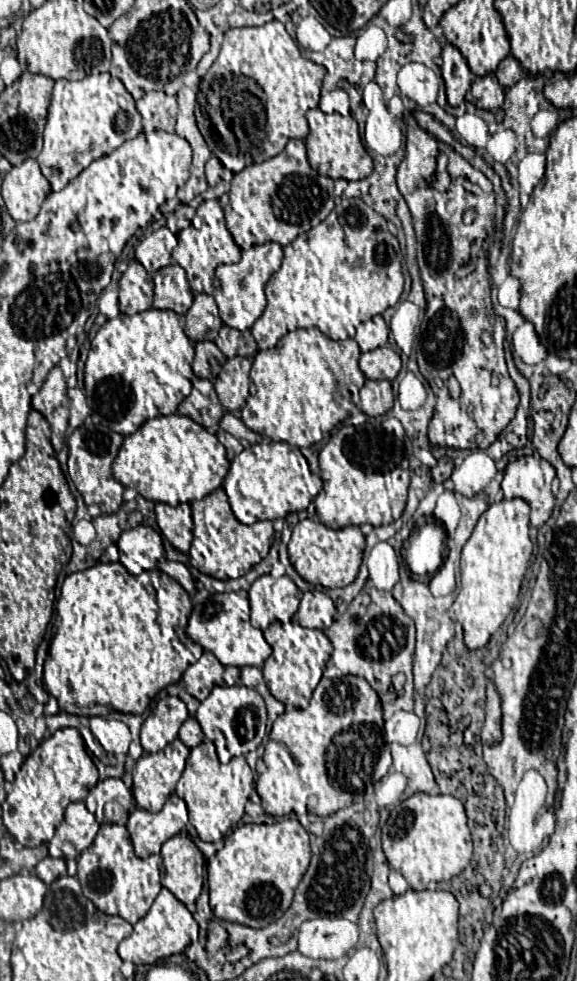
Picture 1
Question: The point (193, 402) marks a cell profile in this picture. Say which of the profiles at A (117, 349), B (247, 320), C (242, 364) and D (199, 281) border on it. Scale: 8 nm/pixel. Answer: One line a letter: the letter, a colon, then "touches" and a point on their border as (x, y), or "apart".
A: touches (188, 395)
B: apart
C: touches (218, 397)
D: apart

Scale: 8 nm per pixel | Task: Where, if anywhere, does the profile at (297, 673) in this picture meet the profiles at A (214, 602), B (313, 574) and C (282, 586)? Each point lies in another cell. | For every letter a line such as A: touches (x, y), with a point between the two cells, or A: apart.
A: touches (269, 646)
B: apart
C: touches (279, 621)

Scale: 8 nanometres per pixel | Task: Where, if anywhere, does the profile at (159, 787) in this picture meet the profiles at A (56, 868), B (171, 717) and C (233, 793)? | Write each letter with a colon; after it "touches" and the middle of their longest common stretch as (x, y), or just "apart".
A: apart
B: touches (161, 748)
C: touches (183, 770)

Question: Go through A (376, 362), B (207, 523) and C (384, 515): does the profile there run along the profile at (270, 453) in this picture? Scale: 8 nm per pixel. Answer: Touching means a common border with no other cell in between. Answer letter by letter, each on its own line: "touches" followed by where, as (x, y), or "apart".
A: apart
B: touches (234, 513)
C: touches (322, 486)

